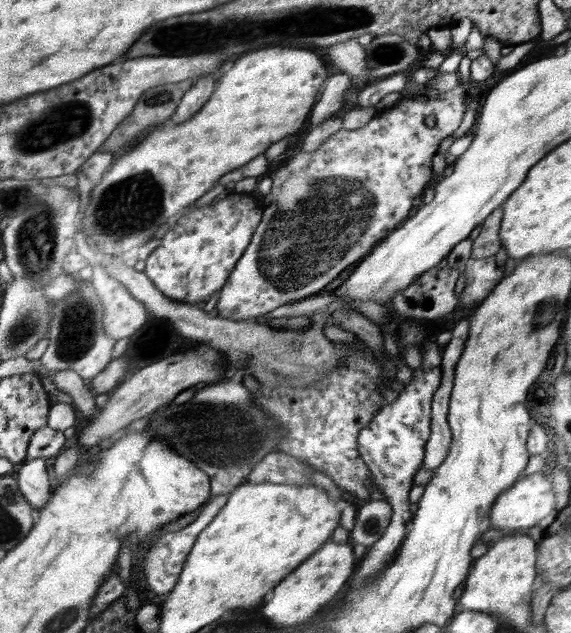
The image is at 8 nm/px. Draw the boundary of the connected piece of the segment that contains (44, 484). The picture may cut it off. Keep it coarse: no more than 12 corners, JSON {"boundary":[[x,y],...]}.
{"boundary":[[44,458],[26,459],[16,474],[35,514],[51,500]]}

